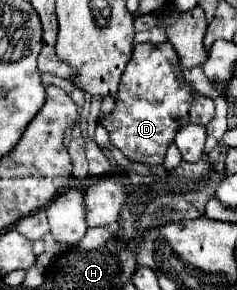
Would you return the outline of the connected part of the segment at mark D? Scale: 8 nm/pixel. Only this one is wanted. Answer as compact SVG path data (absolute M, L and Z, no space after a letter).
M140 43L134 47L132 59L122 73L116 107L102 119L102 125L110 133L112 143L124 153L124 157L142 163L162 163L168 145L174 141L176 131L186 121L206 125L212 117L212 99L202 97L184 85L174 47L170 47L170 43Z

